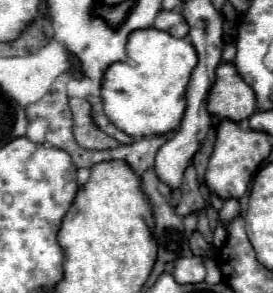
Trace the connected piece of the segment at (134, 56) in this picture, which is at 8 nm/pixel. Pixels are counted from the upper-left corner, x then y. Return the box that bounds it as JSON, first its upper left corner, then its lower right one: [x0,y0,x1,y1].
[100,27,198,137]

